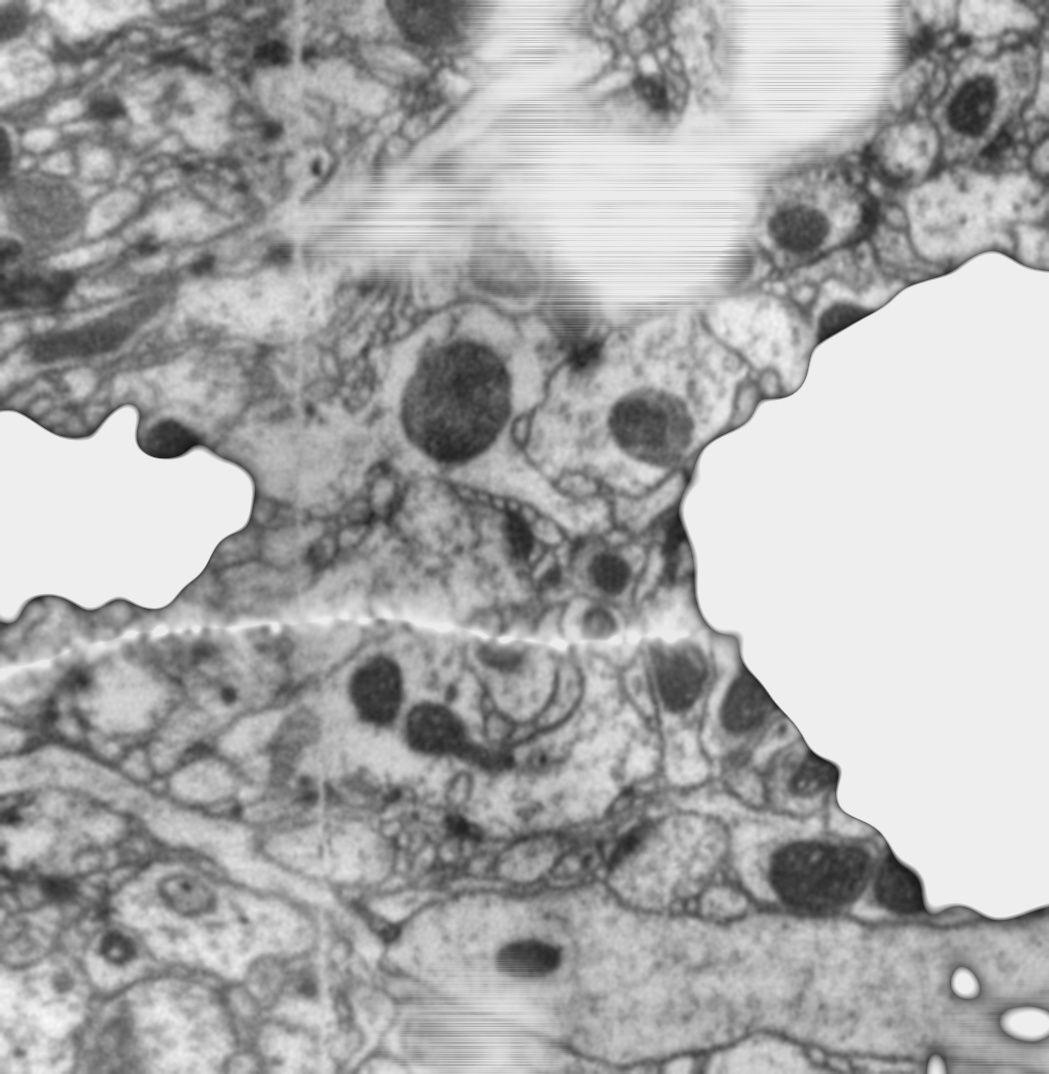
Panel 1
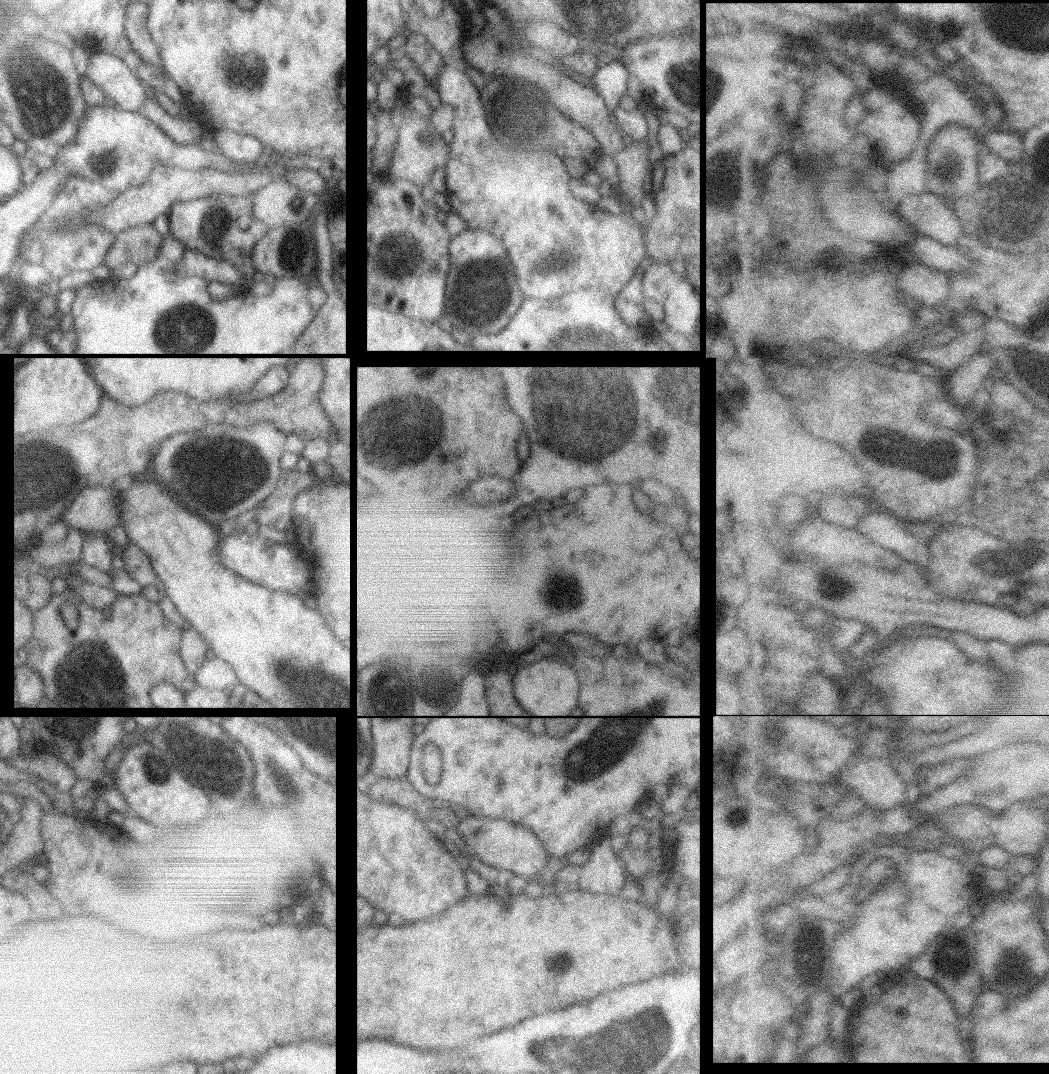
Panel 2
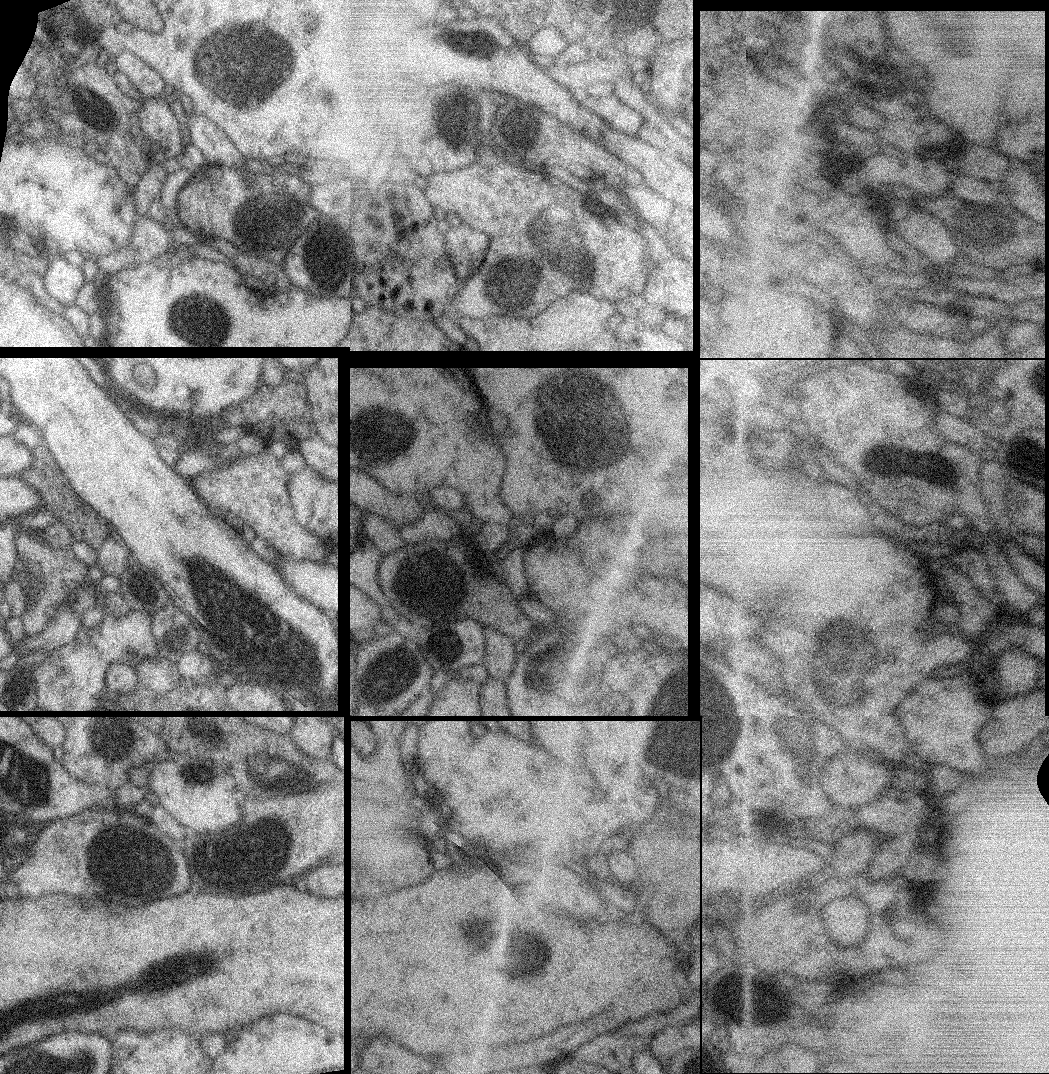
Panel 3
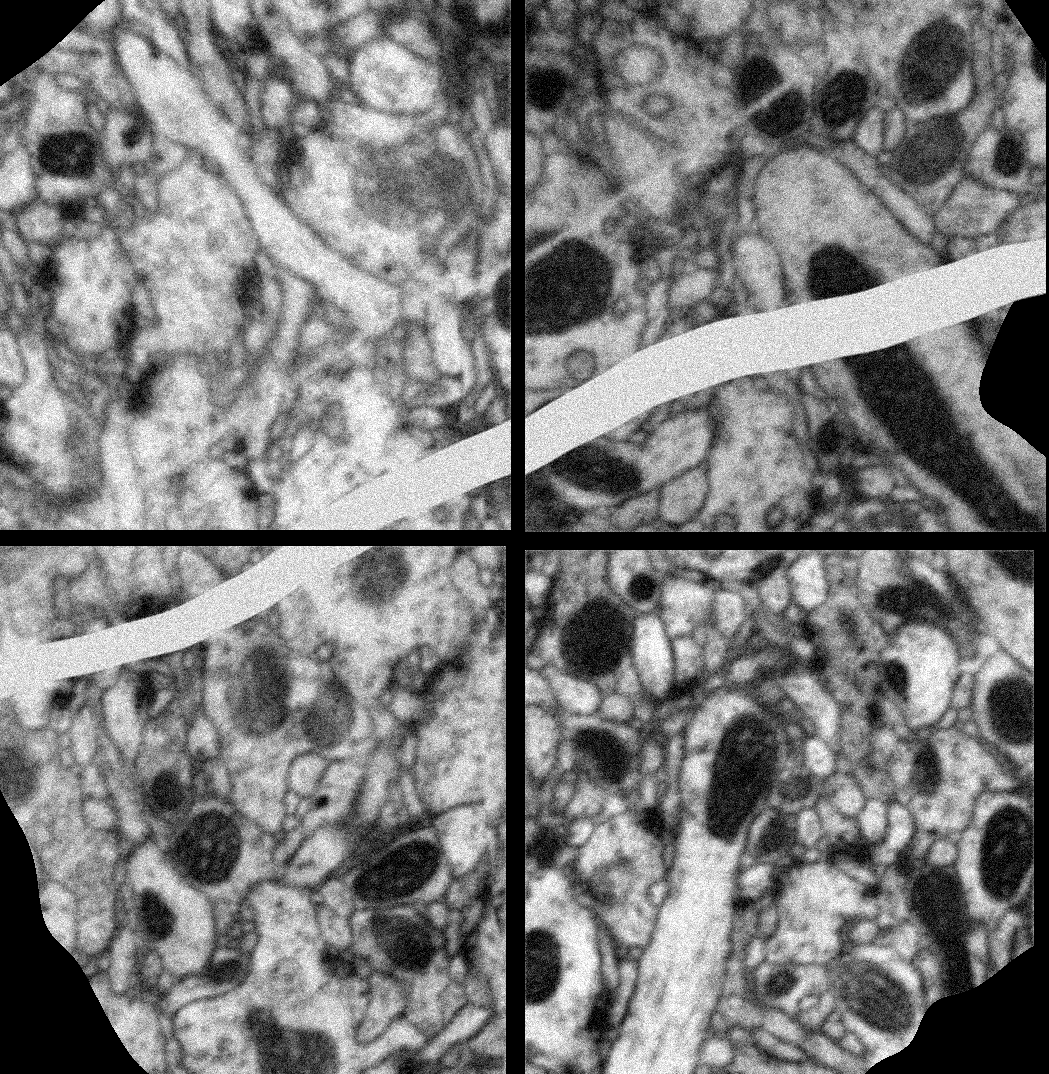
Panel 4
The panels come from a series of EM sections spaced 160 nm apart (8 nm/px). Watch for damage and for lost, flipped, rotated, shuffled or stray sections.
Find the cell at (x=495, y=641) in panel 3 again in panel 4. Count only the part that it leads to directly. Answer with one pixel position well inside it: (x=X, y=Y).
(x=643, y=510)

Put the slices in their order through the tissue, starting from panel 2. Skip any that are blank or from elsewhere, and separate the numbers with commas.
2, 1, 3, 4

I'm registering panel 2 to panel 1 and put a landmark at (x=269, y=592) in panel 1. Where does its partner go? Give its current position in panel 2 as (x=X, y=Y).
(x=783, y=587)

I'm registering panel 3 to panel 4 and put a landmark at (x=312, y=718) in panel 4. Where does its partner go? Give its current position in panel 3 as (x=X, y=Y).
(x=509, y=275)

